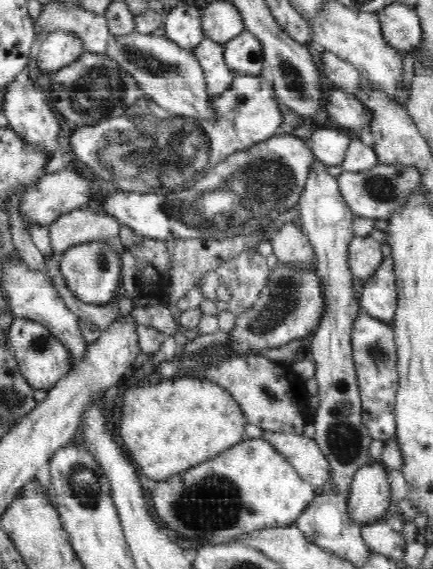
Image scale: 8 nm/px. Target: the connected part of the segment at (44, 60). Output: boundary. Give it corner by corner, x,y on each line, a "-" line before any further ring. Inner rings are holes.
55,30
43,39
37,57
38,70
45,72
45,75
52,75
69,67
85,51
83,42
77,36
64,30

